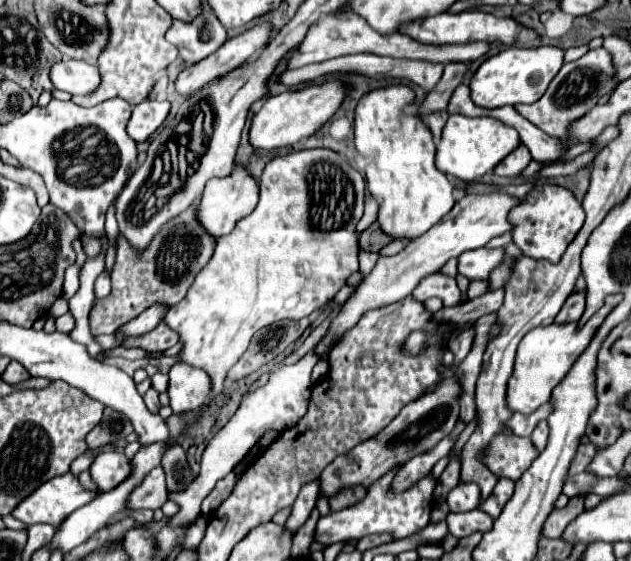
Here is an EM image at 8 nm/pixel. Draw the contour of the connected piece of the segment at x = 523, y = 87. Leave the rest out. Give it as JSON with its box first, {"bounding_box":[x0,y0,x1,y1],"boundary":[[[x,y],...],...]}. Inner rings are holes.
{"bounding_box":[471,47,563,109],"boundary":[[[507,47],[501,53],[489,57],[471,79],[471,99],[475,105],[485,109],[495,109],[515,103],[535,103],[543,97],[547,85],[557,75],[563,65],[563,49],[559,47],[537,47],[519,49]]]}

